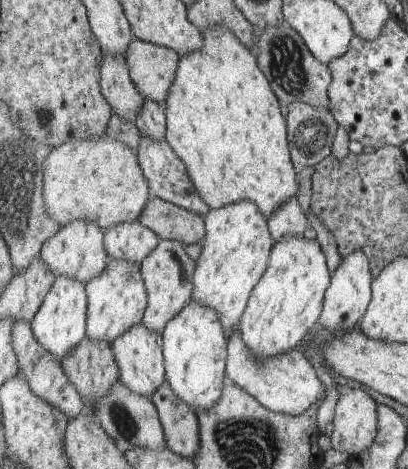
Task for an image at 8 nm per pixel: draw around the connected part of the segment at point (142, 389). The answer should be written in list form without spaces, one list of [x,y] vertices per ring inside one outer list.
[[[143,321],[134,325],[112,344],[112,350],[120,365],[121,381],[133,391],[152,397],[166,380],[166,363],[164,358],[164,334],[148,328]]]

